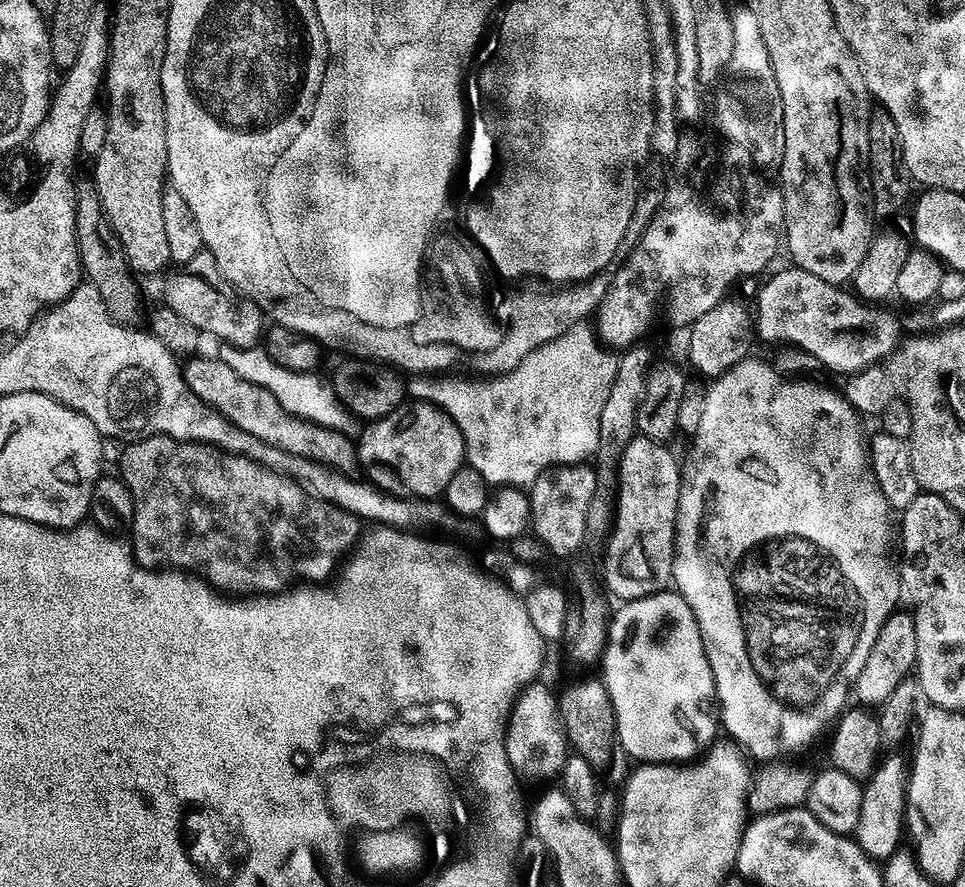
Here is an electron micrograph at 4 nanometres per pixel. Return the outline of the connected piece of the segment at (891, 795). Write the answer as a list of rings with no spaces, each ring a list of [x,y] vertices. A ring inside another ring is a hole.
[[[888,756],[885,760],[883,757],[879,761],[878,767],[863,785],[862,814],[858,816],[858,826],[854,833],[854,839],[872,861],[885,862],[901,847],[900,836],[902,840],[902,833],[906,828],[906,791],[909,771],[910,768],[905,757],[904,760],[900,756]]]

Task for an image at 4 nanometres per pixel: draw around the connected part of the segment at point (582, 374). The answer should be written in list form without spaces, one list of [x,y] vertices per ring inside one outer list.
[[[580,330],[569,331],[567,334],[559,336],[557,340],[538,345],[533,352],[528,352],[513,369],[503,375],[480,378],[482,380],[447,380],[446,377],[448,376],[444,374],[425,374],[413,379],[413,384],[411,381],[410,392],[411,395],[412,392],[416,395],[413,397],[417,401],[435,404],[437,408],[442,409],[456,423],[458,430],[462,430],[467,467],[478,470],[478,474],[482,474],[482,478],[488,485],[527,489],[543,472],[555,469],[555,464],[580,464],[587,456],[595,457],[597,455],[600,447],[598,422],[602,418],[602,406],[606,406],[606,398],[610,394],[610,386],[614,382],[620,362],[615,351],[601,346],[595,339],[593,339],[594,341],[587,340],[582,333],[576,331]]]

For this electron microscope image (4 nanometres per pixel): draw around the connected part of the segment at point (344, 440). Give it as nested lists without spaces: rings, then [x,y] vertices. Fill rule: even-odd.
[[[197,354],[187,361],[182,368],[184,380],[190,386],[192,394],[203,404],[215,408],[225,420],[237,428],[245,437],[253,436],[264,444],[269,444],[269,449],[276,452],[288,452],[290,455],[301,455],[302,458],[322,463],[326,467],[336,468],[340,472],[355,473],[358,468],[358,448],[347,436],[347,431],[336,426],[329,426],[323,422],[315,424],[312,420],[303,420],[303,415],[283,408],[262,386],[249,380],[238,378],[226,362],[218,358],[207,360],[204,354]]]

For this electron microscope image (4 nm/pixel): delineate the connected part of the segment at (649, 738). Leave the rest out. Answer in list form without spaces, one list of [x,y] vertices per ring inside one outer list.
[[[665,590],[656,592],[653,596],[646,598],[638,598],[637,600],[629,600],[619,605],[620,609],[615,609],[614,615],[611,617],[608,625],[608,643],[604,645],[602,653],[602,661],[604,660],[604,673],[602,679],[608,697],[612,703],[614,710],[614,718],[616,719],[616,738],[619,747],[622,749],[625,757],[631,758],[636,762],[646,764],[675,764],[677,762],[692,762],[701,755],[702,750],[707,749],[708,745],[717,739],[718,733],[718,708],[716,705],[716,683],[714,676],[710,670],[710,664],[706,658],[706,650],[702,642],[702,634],[698,630],[698,622],[694,618],[694,614],[690,610],[690,606],[686,606],[686,602],[675,590]]]

